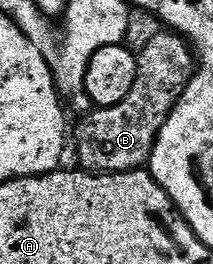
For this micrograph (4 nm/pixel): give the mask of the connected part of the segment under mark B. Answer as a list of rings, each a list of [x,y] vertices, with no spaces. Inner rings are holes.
[[[160,30],[144,50],[136,54],[136,78],[128,98],[111,108],[98,108],[85,117],[86,124],[73,129],[72,140],[78,143],[78,160],[91,174],[132,172],[149,165],[156,138],[168,122],[176,102],[194,76],[196,57],[185,36],[173,30]]]

